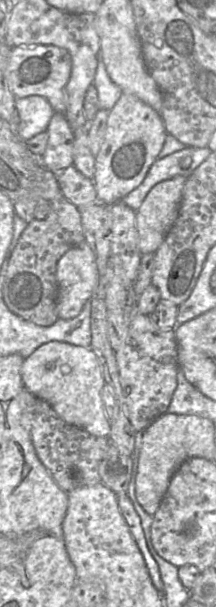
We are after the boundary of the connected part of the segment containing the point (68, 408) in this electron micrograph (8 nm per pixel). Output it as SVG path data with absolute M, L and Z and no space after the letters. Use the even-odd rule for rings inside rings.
M60 341L42 344L24 358L21 376L24 387L45 400L63 421L92 435L109 437L111 421L101 399L101 390L106 382L91 348Z

